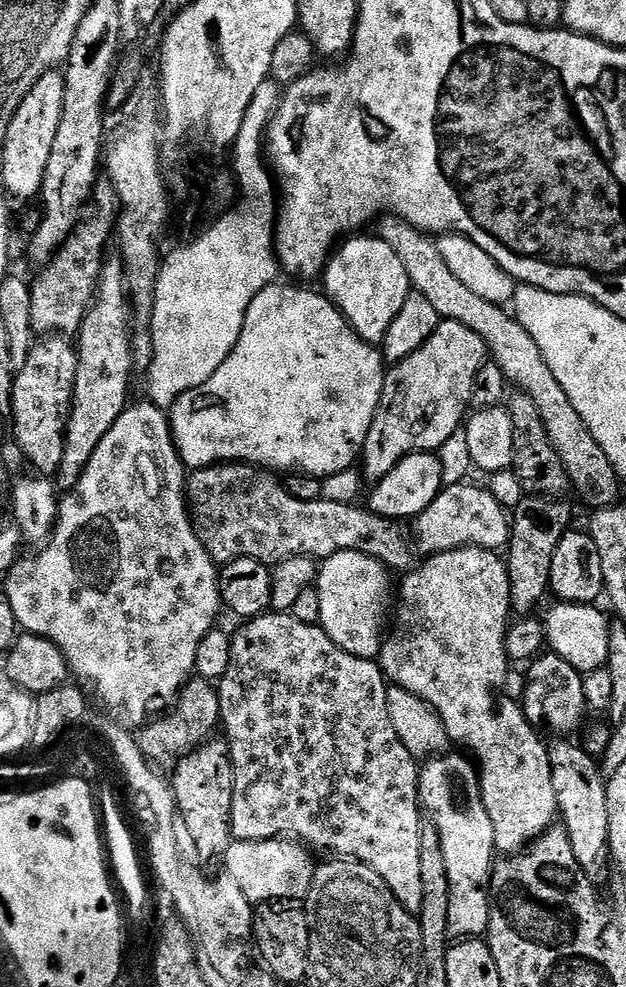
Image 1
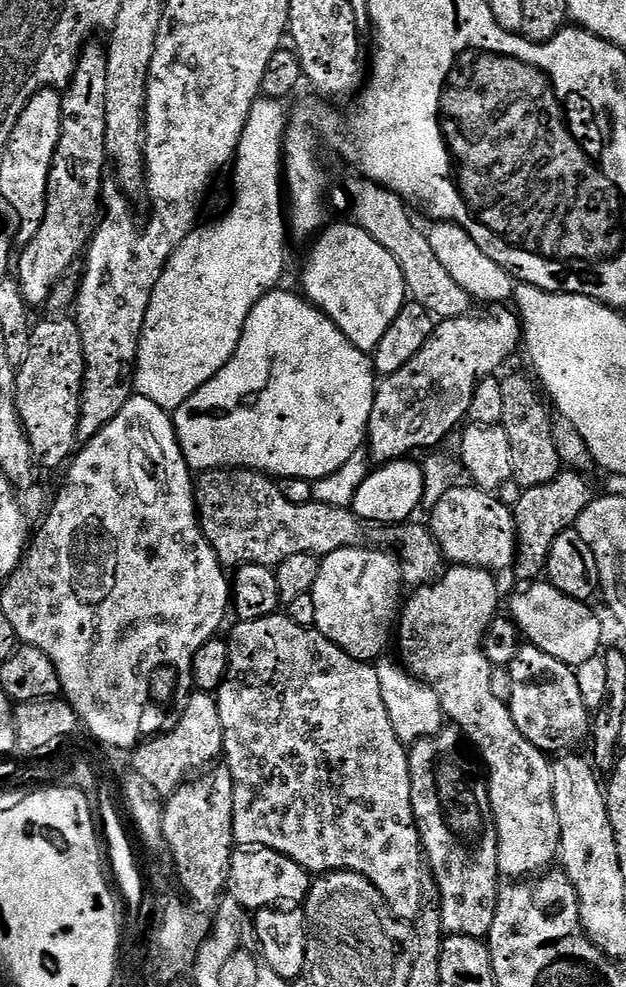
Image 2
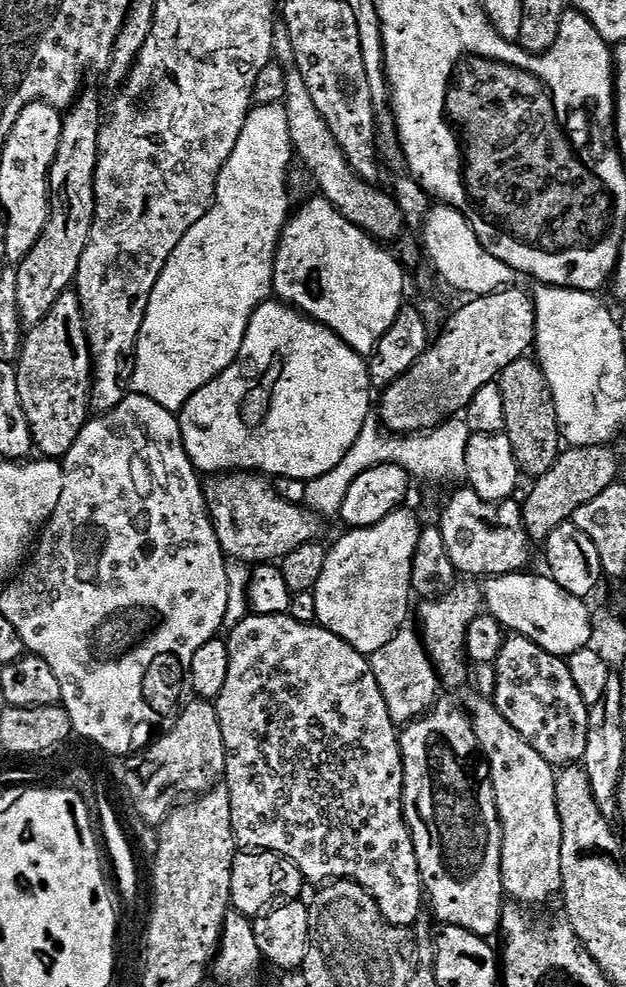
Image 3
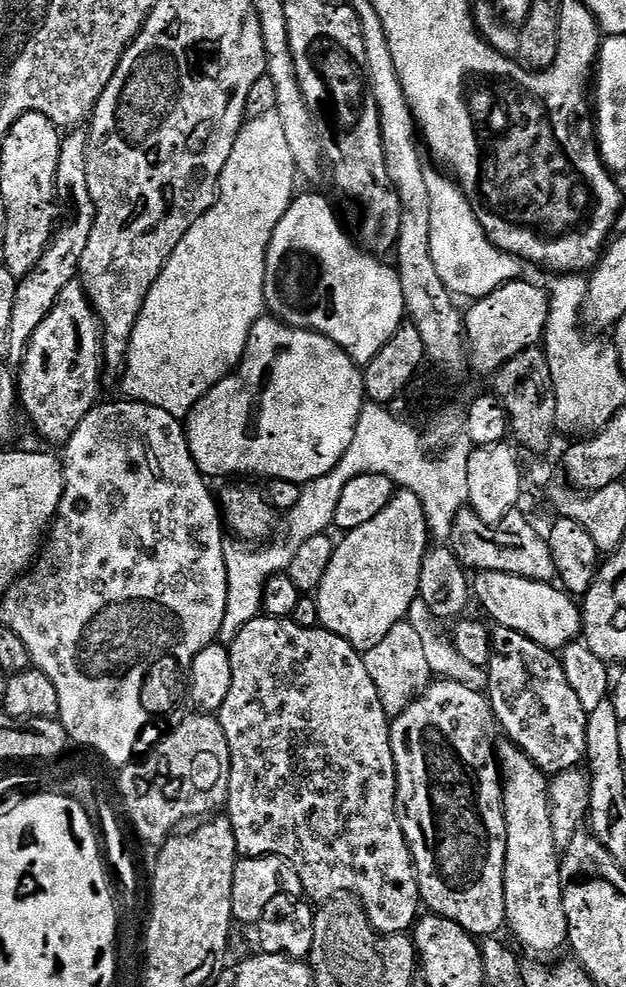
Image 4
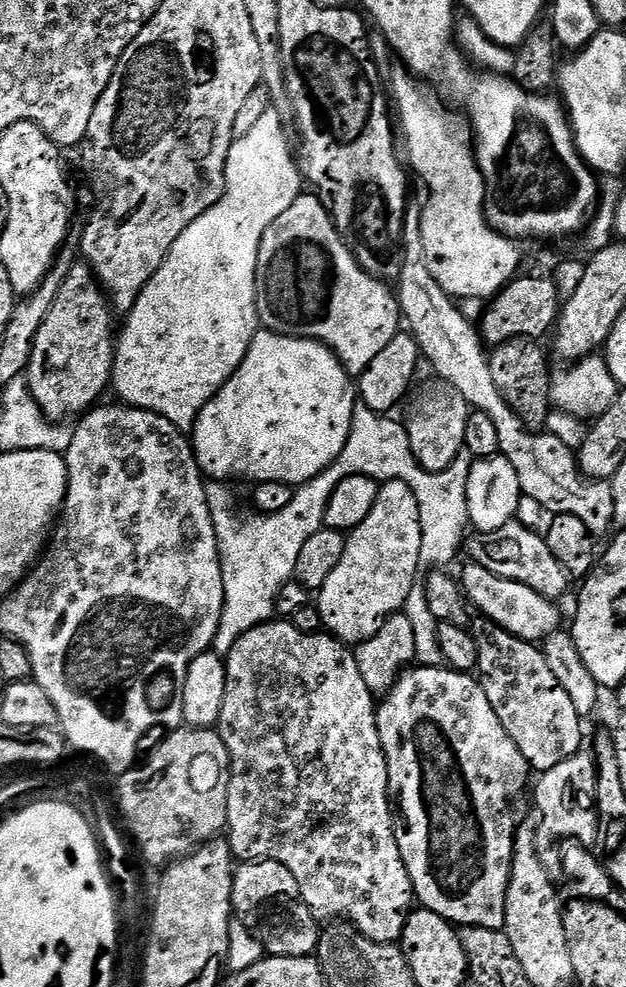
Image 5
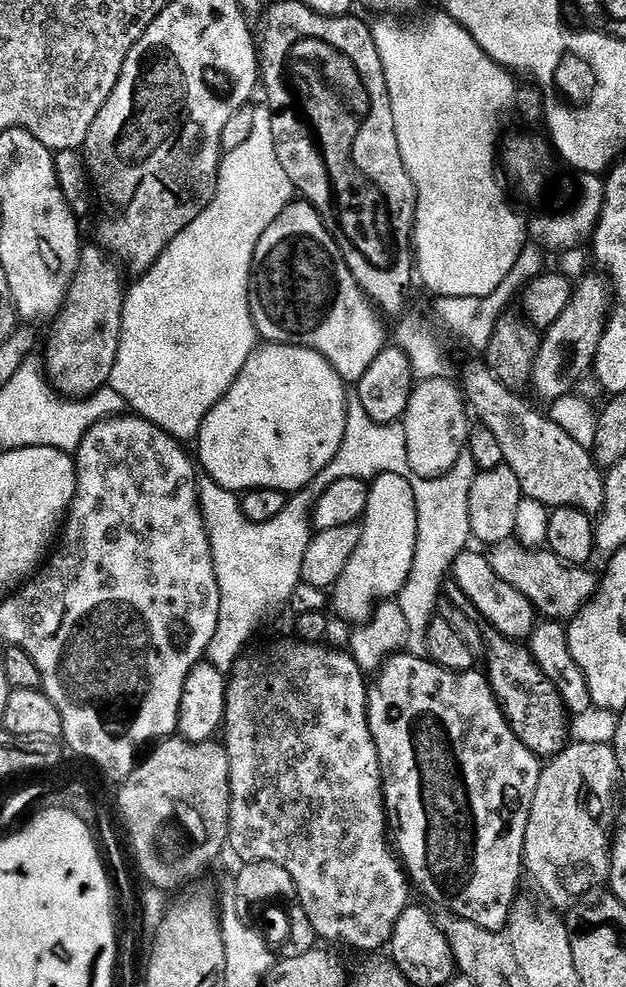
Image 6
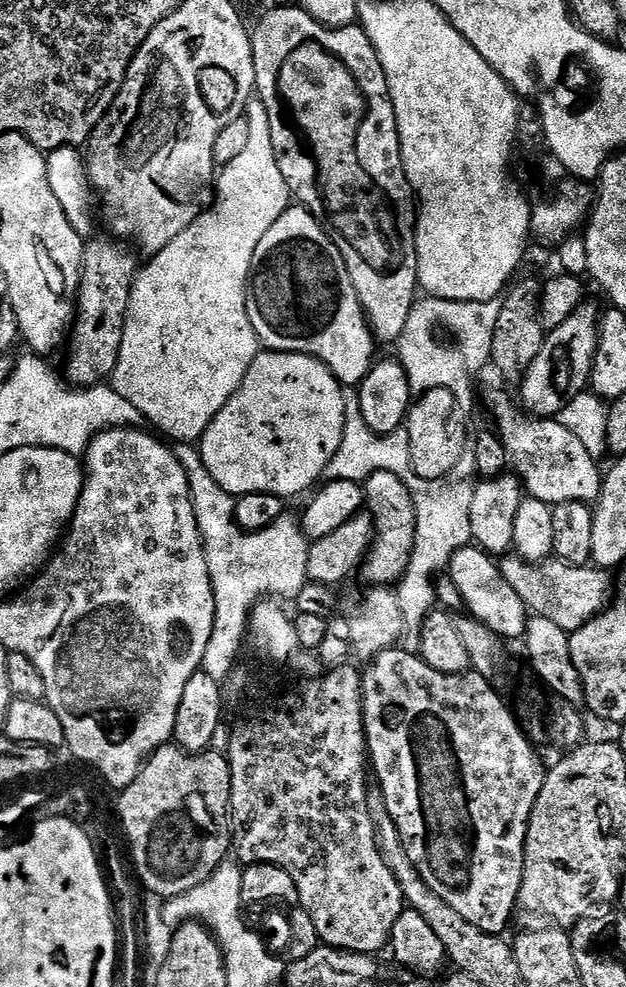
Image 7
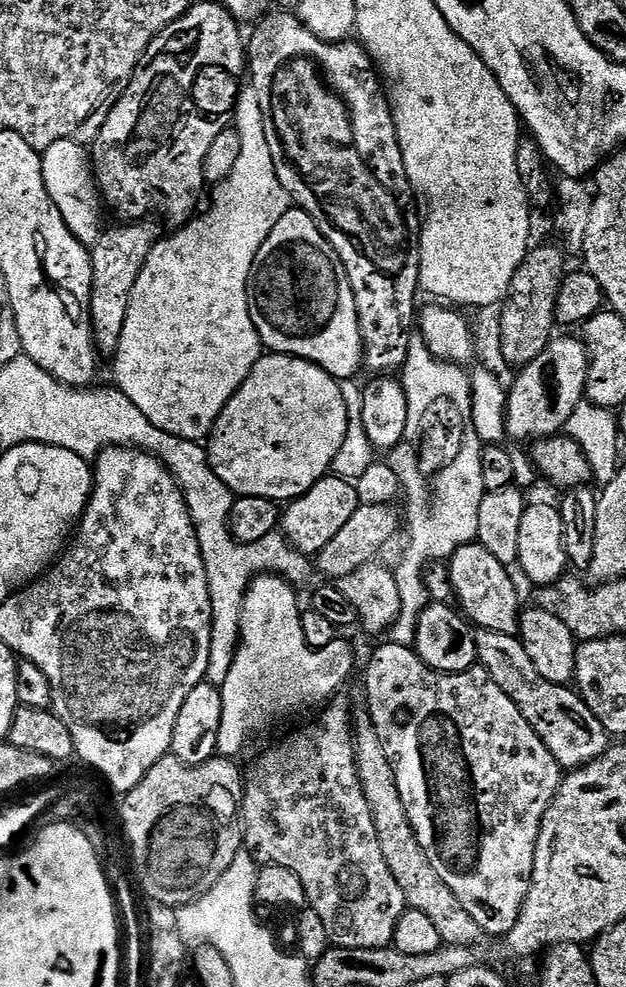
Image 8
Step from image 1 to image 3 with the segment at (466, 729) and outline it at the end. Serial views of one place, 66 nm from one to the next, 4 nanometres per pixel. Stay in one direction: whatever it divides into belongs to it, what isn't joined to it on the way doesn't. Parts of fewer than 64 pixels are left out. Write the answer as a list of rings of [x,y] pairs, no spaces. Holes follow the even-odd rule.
[[[457,583],[456,587],[438,600],[424,600],[420,608],[420,626],[418,632],[423,639],[424,649],[429,659],[442,673],[445,685],[456,688],[464,680],[466,653],[464,643],[474,621],[482,615],[485,607],[484,594],[479,587],[472,584]],[[472,694],[466,703],[466,711],[472,717],[476,731],[476,742],[487,766],[494,790],[494,802],[502,826],[502,882],[504,895],[509,901],[521,906],[544,904],[561,895],[562,882],[562,822],[556,801],[557,769],[552,766],[533,746],[527,744],[518,731],[502,716],[489,697]]]

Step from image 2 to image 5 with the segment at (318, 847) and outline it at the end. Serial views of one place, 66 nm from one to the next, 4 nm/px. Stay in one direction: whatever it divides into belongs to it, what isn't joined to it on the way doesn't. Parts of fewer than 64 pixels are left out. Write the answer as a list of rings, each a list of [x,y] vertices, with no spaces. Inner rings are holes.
[[[284,618],[259,624],[254,626],[254,630],[246,630],[246,634],[238,638],[226,657],[226,698],[222,698],[222,714],[218,725],[220,737],[222,742],[226,742],[232,763],[232,777],[228,783],[226,839],[237,861],[273,860],[286,866],[298,882],[299,899],[321,921],[332,922],[343,918],[374,942],[396,944],[408,921],[408,913],[413,911],[414,893],[410,874],[398,850],[392,801],[388,795],[388,767],[376,725],[377,707],[374,693],[362,679],[362,670],[358,670],[355,651],[335,636],[323,631],[303,633]]]

